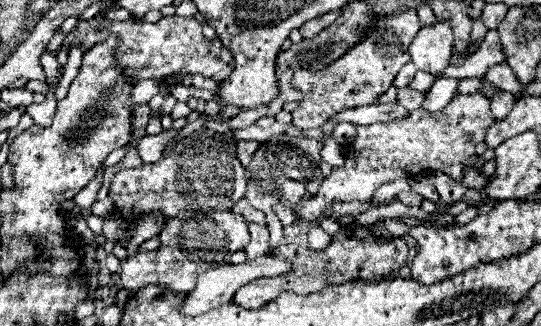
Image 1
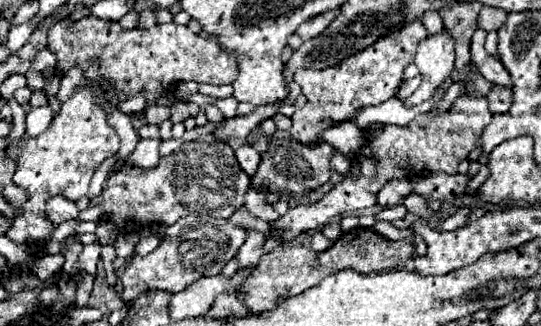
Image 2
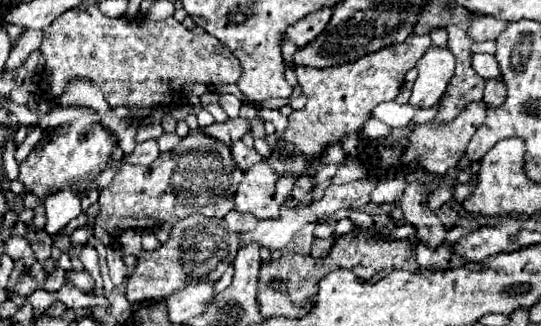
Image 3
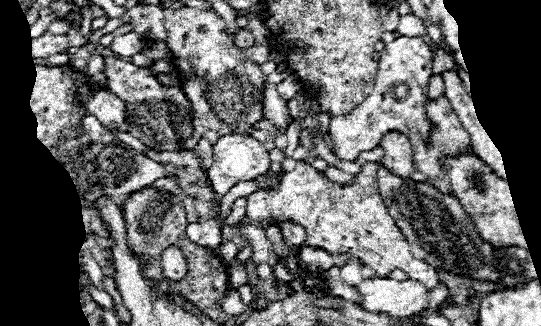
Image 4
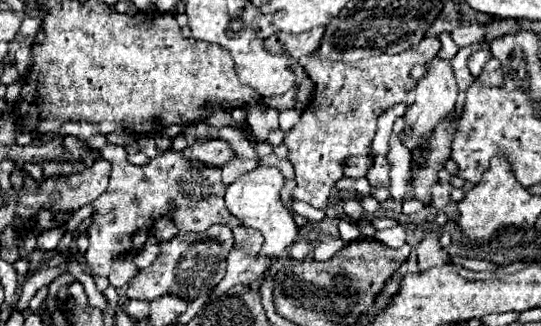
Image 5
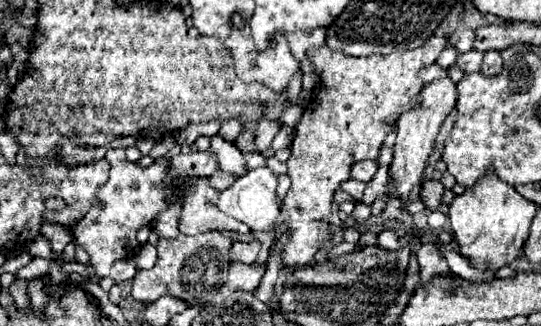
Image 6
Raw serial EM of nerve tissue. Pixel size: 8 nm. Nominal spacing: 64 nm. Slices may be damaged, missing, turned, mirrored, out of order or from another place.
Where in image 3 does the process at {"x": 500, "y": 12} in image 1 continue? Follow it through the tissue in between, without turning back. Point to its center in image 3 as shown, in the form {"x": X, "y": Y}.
{"x": 486, "y": 28}

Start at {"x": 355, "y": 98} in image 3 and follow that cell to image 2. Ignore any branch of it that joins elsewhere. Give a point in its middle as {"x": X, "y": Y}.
{"x": 334, "y": 95}

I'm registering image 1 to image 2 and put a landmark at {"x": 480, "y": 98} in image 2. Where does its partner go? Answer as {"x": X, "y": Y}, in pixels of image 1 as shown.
{"x": 481, "y": 97}

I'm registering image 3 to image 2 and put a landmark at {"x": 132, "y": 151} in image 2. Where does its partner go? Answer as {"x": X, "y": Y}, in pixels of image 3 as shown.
{"x": 133, "y": 151}

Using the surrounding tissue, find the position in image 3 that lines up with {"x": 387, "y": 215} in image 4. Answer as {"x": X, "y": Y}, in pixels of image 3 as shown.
{"x": 350, "y": 65}

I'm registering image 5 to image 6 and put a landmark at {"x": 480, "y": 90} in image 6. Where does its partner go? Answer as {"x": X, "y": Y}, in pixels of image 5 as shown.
{"x": 482, "y": 90}

